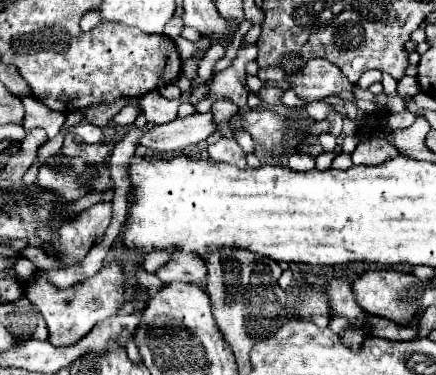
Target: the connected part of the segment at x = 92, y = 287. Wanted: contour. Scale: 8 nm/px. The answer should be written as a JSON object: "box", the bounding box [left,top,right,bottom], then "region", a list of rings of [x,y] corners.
{"box":[24,264,126,348],"region":[[[112,264],[108,268],[98,270],[92,278],[88,278],[82,284],[76,284],[68,290],[56,290],[46,278],[34,274],[24,284],[24,294],[44,316],[44,320],[48,324],[48,332],[50,332],[50,342],[54,346],[62,348],[62,346],[72,346],[74,342],[80,342],[98,320],[116,316],[118,308],[124,304],[124,294],[122,294],[124,282],[126,280],[122,276],[120,266]]]}

